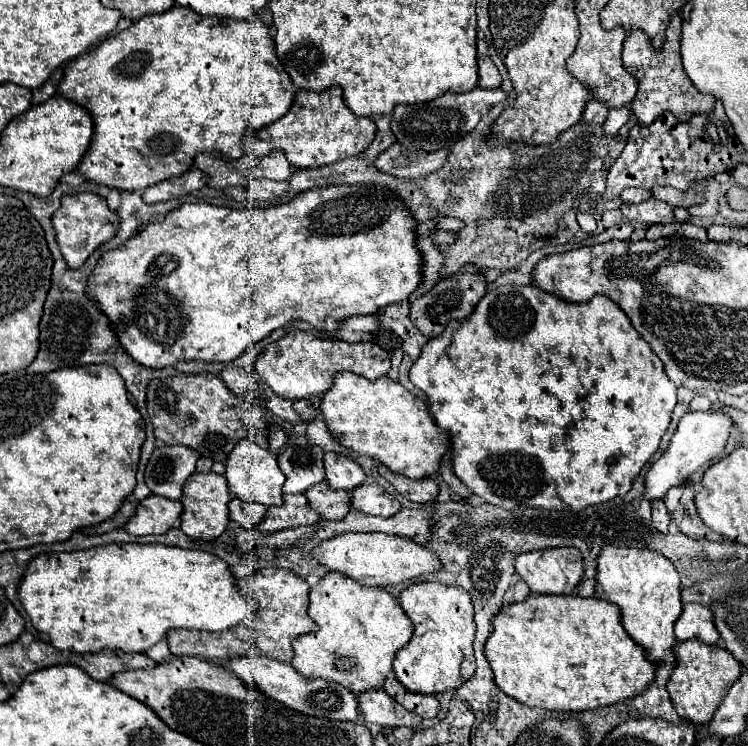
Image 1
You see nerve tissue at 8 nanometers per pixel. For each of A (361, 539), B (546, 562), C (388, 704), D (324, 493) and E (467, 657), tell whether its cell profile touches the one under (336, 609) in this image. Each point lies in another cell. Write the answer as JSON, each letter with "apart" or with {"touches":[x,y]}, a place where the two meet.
{"A":{"touches":[354,580]},"B":"apart","C":{"touches":[368,690]},"D":"apart","E":{"touches":[412,631]}}

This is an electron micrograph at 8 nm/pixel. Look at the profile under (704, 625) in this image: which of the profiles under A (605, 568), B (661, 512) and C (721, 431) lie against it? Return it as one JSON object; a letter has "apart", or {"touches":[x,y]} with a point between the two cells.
{"A":{"touches":[675,623]},"B":"apart","C":"apart"}

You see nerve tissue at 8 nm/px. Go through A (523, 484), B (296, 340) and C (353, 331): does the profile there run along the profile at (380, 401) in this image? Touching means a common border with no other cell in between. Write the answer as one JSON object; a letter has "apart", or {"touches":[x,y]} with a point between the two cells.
{"A":{"touches":[437,425]},"B":{"touches":[355,374]},"C":"apart"}

